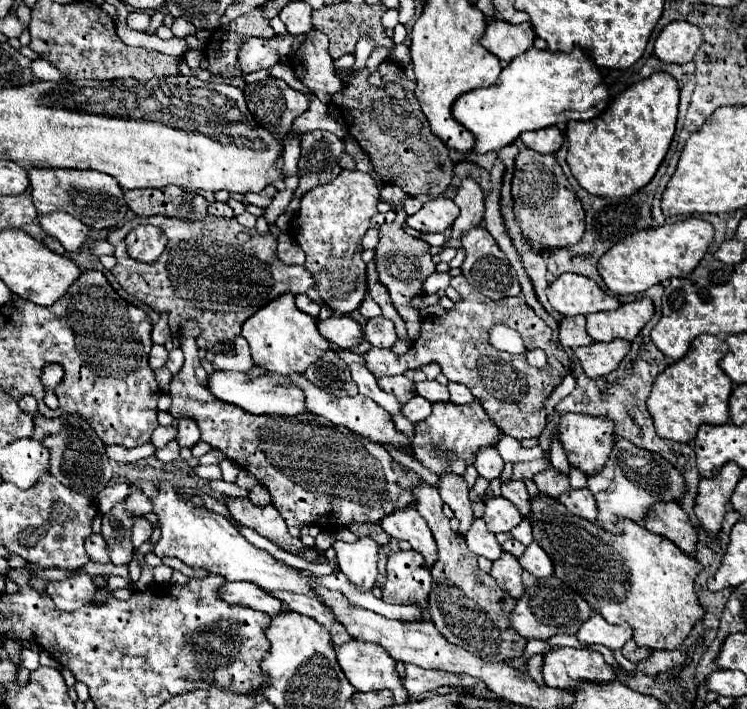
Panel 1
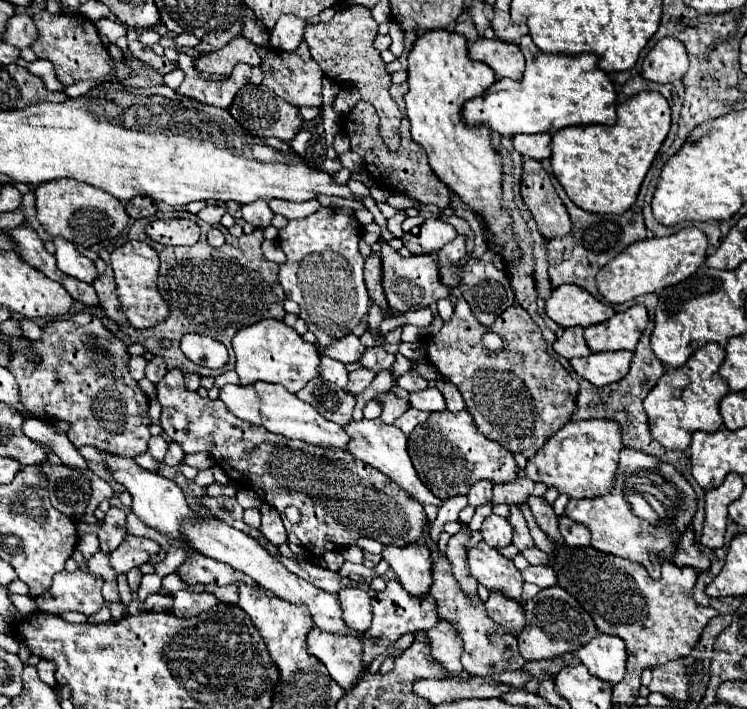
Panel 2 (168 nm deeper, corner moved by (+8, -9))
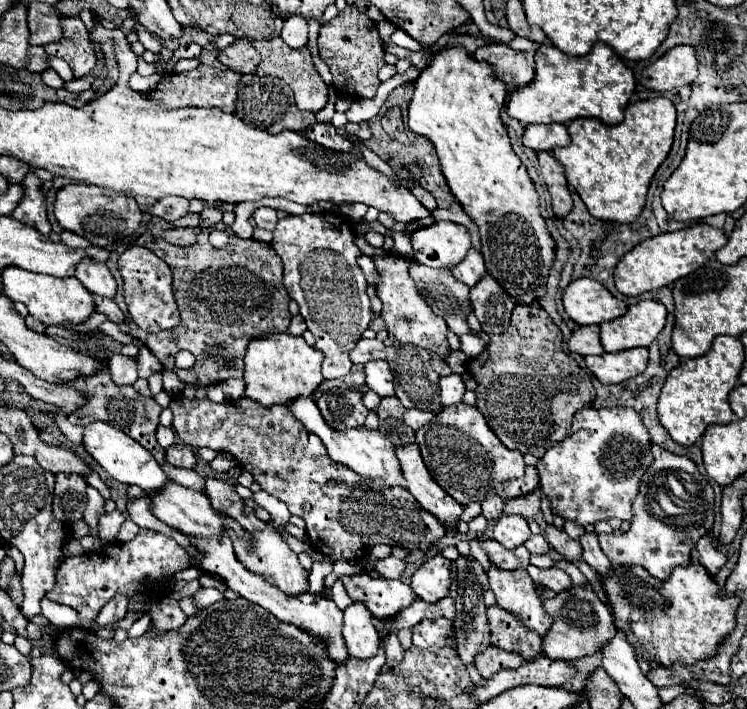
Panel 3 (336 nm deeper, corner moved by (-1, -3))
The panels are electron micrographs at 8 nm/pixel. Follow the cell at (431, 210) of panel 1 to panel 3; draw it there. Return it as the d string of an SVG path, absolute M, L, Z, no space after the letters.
M435 222L411 236L415 260L431 268L451 268L471 248L469 230L455 222Z

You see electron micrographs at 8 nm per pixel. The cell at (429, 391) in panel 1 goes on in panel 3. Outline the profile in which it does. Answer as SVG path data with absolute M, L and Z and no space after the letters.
M449 374L445 378L439 378L439 392L441 392L441 406L459 404L465 392L463 378L459 374Z

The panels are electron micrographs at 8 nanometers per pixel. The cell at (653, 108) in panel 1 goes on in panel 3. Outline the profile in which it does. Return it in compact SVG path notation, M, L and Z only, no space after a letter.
M669 98L639 100L625 108L625 120L617 126L593 118L577 118L567 130L571 144L555 148L553 156L565 170L569 186L581 196L595 218L633 222L645 206L649 182L673 144L675 106Z

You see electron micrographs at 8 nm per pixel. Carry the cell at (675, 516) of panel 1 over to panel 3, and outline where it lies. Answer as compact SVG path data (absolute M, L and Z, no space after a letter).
M705 536L705 538L701 538L701 540L697 542L693 560L701 562L701 564L707 568L707 572L709 572L711 576L713 576L713 574L717 574L717 570L727 562L725 554L721 554L719 550L715 550L715 548L713 548L713 544L711 544L711 538L709 538L709 536Z

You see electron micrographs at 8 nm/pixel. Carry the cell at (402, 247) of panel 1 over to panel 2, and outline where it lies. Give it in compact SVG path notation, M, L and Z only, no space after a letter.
M384 240L382 242L382 272L384 272L384 292L388 298L388 304L400 312L406 310L420 310L430 308L440 298L450 298L450 288L440 282L438 266L432 260L432 256L400 256L396 250L392 250Z

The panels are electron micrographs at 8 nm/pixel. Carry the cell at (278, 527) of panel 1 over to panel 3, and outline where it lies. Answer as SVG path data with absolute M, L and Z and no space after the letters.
M355 574L355 576L341 576L341 582L347 594L353 600L365 602L367 608L377 618L395 616L401 608L407 608L417 598L415 592L401 580L371 578L367 574Z

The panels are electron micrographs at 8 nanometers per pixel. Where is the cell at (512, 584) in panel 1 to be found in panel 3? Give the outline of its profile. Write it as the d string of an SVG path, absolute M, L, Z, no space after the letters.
M489 606L487 608L489 626L491 626L491 644L503 650L521 652L525 660L533 660L541 654L541 636L529 632L529 628L521 628L521 620L503 608Z

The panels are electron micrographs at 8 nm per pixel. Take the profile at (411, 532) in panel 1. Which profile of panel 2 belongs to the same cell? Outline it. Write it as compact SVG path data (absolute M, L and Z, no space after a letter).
M424 542L404 548L386 546L382 558L396 572L398 582L410 596L422 598L428 594L428 588L432 586L432 556Z

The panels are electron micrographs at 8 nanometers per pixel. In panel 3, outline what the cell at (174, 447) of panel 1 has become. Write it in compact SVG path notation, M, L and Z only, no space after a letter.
M159 426L159 428L157 428L157 442L159 442L159 446L161 446L161 448L169 448L169 446L173 446L173 444L177 442L173 428Z

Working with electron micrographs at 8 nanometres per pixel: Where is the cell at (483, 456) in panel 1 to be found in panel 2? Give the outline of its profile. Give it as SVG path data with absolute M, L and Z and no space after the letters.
M476 482L476 486L472 486L472 490L468 492L468 504L472 504L474 508L484 506L492 500L492 482Z

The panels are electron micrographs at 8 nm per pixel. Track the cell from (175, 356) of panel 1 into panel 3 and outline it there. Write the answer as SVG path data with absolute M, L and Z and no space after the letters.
M141 348L137 362L139 362L139 376L141 378L149 378L151 374L157 374L157 372L163 370L161 362L153 356L153 352L149 348Z

